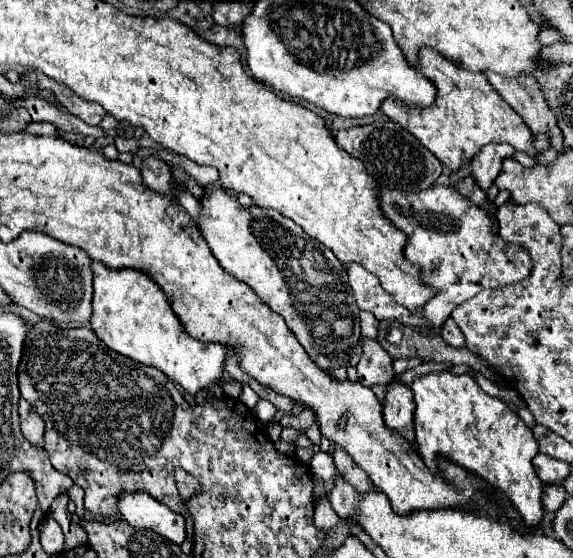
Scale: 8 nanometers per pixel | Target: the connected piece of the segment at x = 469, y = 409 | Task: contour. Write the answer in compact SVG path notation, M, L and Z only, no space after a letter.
M449 370L443 372L419 376L411 384L415 398L415 442L423 462L435 474L437 456L449 458L465 470L481 476L489 486L503 490L521 514L525 526L541 524L543 482L537 478L531 464L533 456L539 452L533 432L503 400L487 396L473 376L455 376Z

